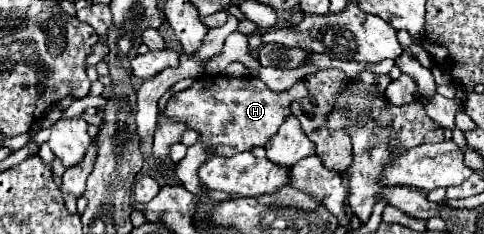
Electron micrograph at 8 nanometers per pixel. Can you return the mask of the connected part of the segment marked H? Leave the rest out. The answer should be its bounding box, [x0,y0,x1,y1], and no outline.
[164,78,306,194]

